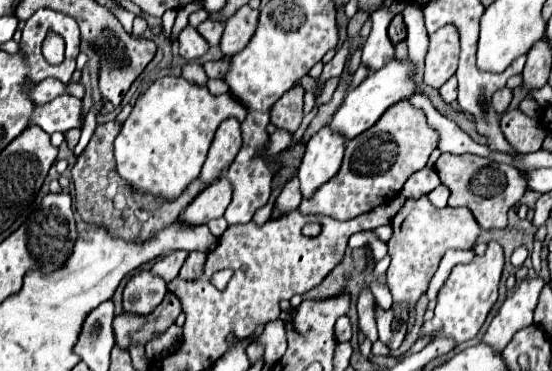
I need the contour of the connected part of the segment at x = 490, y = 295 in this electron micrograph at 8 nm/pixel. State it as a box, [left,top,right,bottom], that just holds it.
[421,241,505,345]

